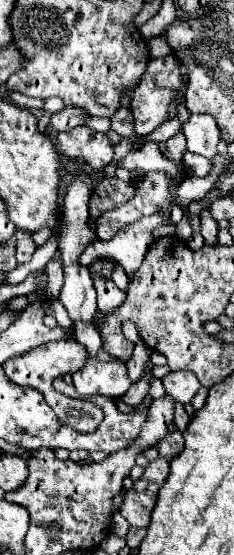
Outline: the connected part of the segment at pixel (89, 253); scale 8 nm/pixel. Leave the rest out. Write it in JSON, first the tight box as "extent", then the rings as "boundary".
{"extent":[79,214,166,274],"boundary":[[[158,214],[138,220],[138,224],[126,224],[126,228],[120,228],[120,232],[116,232],[114,238],[94,240],[94,244],[90,244],[84,250],[79,262],[84,266],[90,266],[92,260],[96,260],[100,256],[112,258],[126,272],[132,274],[140,266],[140,262],[148,250],[148,244],[154,240],[152,232],[162,224],[166,224],[166,222]]]}

